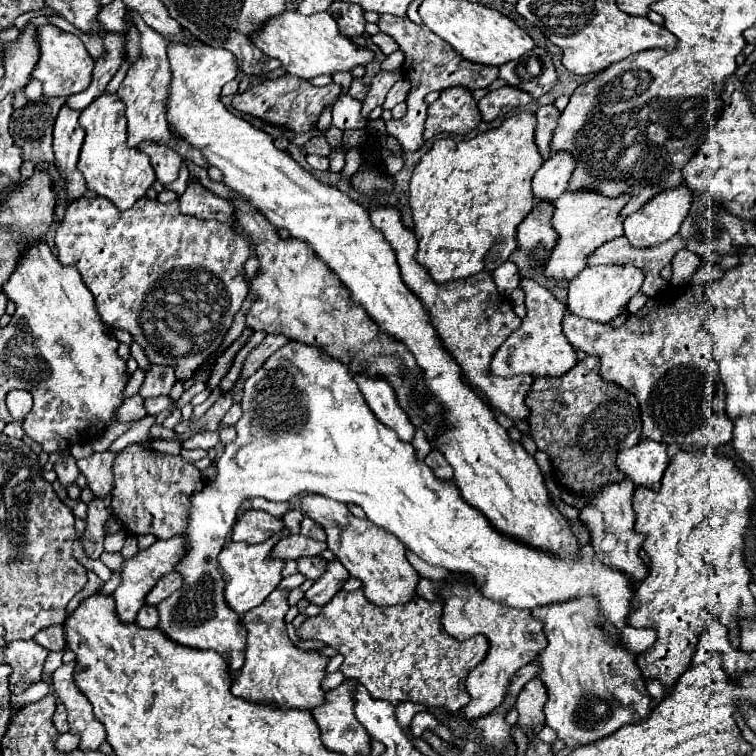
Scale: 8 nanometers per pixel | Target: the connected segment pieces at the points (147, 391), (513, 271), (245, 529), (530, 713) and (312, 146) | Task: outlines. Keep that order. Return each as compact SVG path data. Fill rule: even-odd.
M149 364L149 368L145 370L145 380L143 380L143 386L139 388L139 394L143 398L169 394L173 384L175 384L175 374L173 374L171 366Z
M505 262L503 266L499 266L495 272L493 272L493 280L499 288L499 292L503 296L509 296L521 282L521 276L519 276L519 268L513 264L513 262Z
M247 510L241 514L233 526L231 540L245 544L259 544L265 538L281 532L281 520L263 512L263 510Z
M533 678L521 690L515 708L519 710L519 726L529 730L529 726L537 726L543 722L543 706L547 700L547 690L541 680Z
M316 136L311 138L306 144L305 149L307 154L317 154L319 156L329 156L332 149L325 136Z

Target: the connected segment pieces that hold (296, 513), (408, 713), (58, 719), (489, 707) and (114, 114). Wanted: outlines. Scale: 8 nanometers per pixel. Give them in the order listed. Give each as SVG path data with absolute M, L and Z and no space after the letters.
M291 510L283 516L283 522L289 526L291 534L299 534L301 530L301 520L303 520L303 512L301 510Z
M403 702L403 704L395 706L395 716L397 716L397 720L399 720L399 724L401 724L401 728L403 728L405 732L409 732L411 716L413 716L415 712L419 712L419 710L423 710L423 708L417 706L417 704L411 704L411 702Z
M57 704L57 710L55 710L55 714L53 714L53 724L55 724L55 728L59 730L59 734L63 734L63 732L69 732L69 724L67 724L65 706Z
M467 576L467 580L449 580L443 590L439 590L439 600L443 602L443 628L449 636L459 641L465 641L471 634L483 634L489 640L489 654L483 658L481 664L477 664L469 672L469 692L471 702L461 710L467 718L481 718L489 712L493 712L507 694L511 676L525 664L533 662L537 654L545 648L547 640L543 634L541 620L533 618L529 610L509 608L501 602L493 602L491 598L485 598L481 590L477 590L477 582Z
M105 92L79 116L79 124L85 130L85 142L79 156L79 172L83 174L87 188L99 196L109 198L119 210L131 208L141 196L147 194L155 180L153 166L149 164L147 154L141 154L139 148L127 146L127 120L125 104L117 94Z

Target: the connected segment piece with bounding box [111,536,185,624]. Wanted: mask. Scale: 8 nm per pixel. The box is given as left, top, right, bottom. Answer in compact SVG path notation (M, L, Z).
M173 536L169 540L157 540L147 550L139 550L133 558L129 558L129 560L123 562L123 568L121 568L121 584L111 594L113 600L115 600L115 612L117 612L117 616L119 616L119 620L123 624L135 622L137 610L145 604L147 592L157 584L157 578L173 572L175 564L183 558L183 554L185 554L185 538Z

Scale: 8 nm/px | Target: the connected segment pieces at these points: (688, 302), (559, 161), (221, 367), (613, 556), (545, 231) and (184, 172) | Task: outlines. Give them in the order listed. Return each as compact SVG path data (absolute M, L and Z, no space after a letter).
M709 282L703 286L669 286L661 294L649 298L641 310L629 314L629 318L619 328L601 322L589 322L587 318L577 318L575 314L569 314L569 310L561 322L563 334L571 346L601 360L601 378L625 388L637 398L643 418L643 438L647 440L693 446L697 450L717 450L731 440L733 422L729 422L725 416L725 386L719 378L719 366L711 356L711 340L709 332L705 330L705 320L711 314L709 304L705 302L705 286L709 286Z
M565 150L555 152L543 166L537 170L533 178L533 194L537 200L557 200L559 194L567 188L569 178L573 174L573 156L565 154Z
M247 330L243 332L243 336L241 336L241 338L239 338L239 340L237 340L237 342L235 342L231 348L228 348L217 358L213 367L211 378L207 382L208 388L211 391L218 386L221 379L228 373L237 350L241 348L241 342L243 342L245 338L247 338Z
M627 478L619 484L609 484L605 486L597 496L591 496L589 502L591 506L583 508L579 514L579 520L585 524L589 538L591 538L591 546L593 552L597 554L597 560L613 570L625 572L635 584L645 580L647 576L647 568L639 558L639 548L643 544L643 534L635 534L633 532L633 524L635 524L635 510L633 510L633 484L627 482Z
M541 202L521 222L517 230L517 242L523 250L533 250L539 242L549 250L555 246L557 232L551 228L551 214L553 214L553 204Z
M181 167L178 178L169 185L164 186L165 189L171 190L181 196L186 188L189 179L189 170L187 167Z

